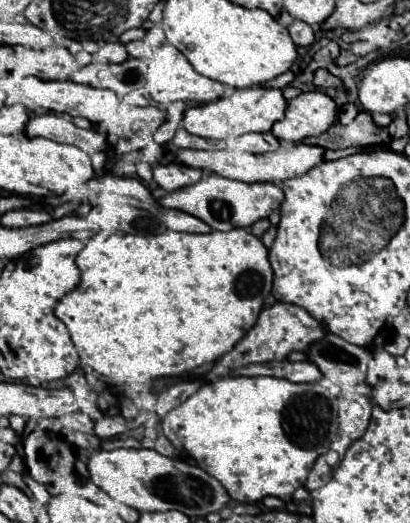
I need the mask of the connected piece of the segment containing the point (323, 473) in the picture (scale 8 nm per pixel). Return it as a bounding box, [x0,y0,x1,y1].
[306,456,334,490]

